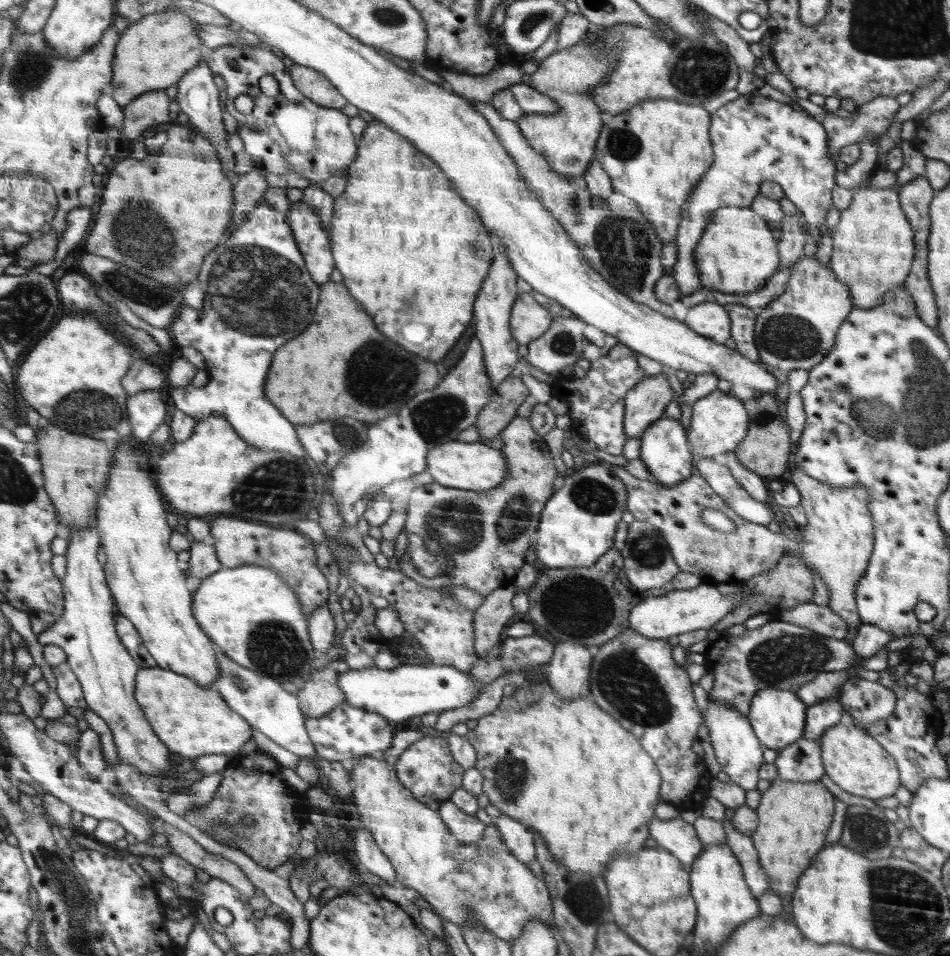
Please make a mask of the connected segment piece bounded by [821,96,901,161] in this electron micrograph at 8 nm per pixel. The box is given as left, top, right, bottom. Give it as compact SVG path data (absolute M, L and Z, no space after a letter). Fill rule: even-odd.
M880 96L877 99L871 100L866 104L858 106L857 112L854 111L852 116L840 117L829 112L829 115L824 117L821 122L826 130L826 136L828 138L828 151L832 160L837 161L840 153L840 149L850 144L860 143L866 138L867 132L872 132L875 136L875 141L882 138L887 133L890 124L893 122L893 116L898 112L900 104L895 98L888 96Z

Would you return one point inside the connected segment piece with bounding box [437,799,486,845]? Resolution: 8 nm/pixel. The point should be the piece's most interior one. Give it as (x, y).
(467, 829)

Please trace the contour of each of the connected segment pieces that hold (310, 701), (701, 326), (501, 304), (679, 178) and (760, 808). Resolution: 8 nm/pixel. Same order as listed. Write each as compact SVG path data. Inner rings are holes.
M334 665L317 670L302 684L296 695L300 698L301 709L309 718L320 718L328 714L334 707L345 701L344 693L338 688L337 677L340 676Z
M703 302L691 306L683 322L694 332L714 342L727 344L732 339L732 321L729 313L716 302Z
M498 246L496 250L499 253L494 259L494 272L489 272L486 280L482 281L482 290L477 296L474 334L484 348L485 371L489 373L493 388L498 387L506 379L519 361L518 343L513 339L512 326L508 326L514 303L520 298L517 294L519 278L503 253L503 246Z
M656 99L643 100L643 102L639 102L637 106L632 107L628 111L607 117L602 127L600 139L597 141L596 156L594 156L594 159L600 162L604 173L610 177L612 189L614 189L613 192L630 197L638 205L638 211L642 213L642 217L645 217L650 222L650 225L657 232L657 237L664 245L675 240L677 228L681 225L681 212L682 208L684 208L685 201L689 198L694 188L697 187L698 183L700 183L702 177L704 177L704 172L709 171L713 165L713 144L709 137L709 126L711 122L712 114L706 111L702 105L684 104L674 99Z
M778 778L761 792L755 811L760 823L752 839L769 876L769 888L780 898L790 898L797 888L797 880L816 858L817 852L822 850L820 846L824 844L836 811L835 796L820 780L796 782Z

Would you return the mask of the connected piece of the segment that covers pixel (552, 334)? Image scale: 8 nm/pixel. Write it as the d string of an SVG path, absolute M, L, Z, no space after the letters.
M553 317L553 324L548 331L540 338L528 343L528 353L524 356L534 368L539 368L542 372L556 375L570 364L576 363L583 358L584 354L584 335L585 323L579 317Z

